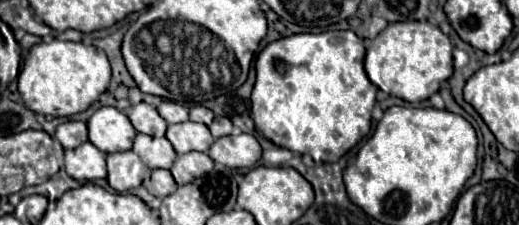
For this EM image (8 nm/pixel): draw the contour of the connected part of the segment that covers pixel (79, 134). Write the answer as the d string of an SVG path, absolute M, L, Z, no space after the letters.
M67 121L61 123L55 131L55 139L65 147L65 149L73 149L81 143L87 141L87 125L81 121Z

